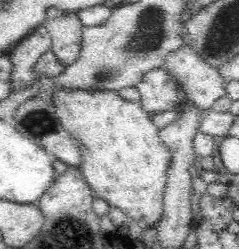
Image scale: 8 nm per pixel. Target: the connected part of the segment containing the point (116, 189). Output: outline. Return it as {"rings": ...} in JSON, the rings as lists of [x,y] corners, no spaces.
{"rings":[[[55,90],[53,105],[63,128],[75,139],[81,153],[79,171],[90,186],[93,196],[101,198],[109,207],[119,208],[127,216],[127,224],[142,223],[146,229],[156,227],[164,215],[164,195],[167,188],[167,170],[173,155],[161,141],[158,128],[143,110],[139,101],[127,101],[113,91]]]}

